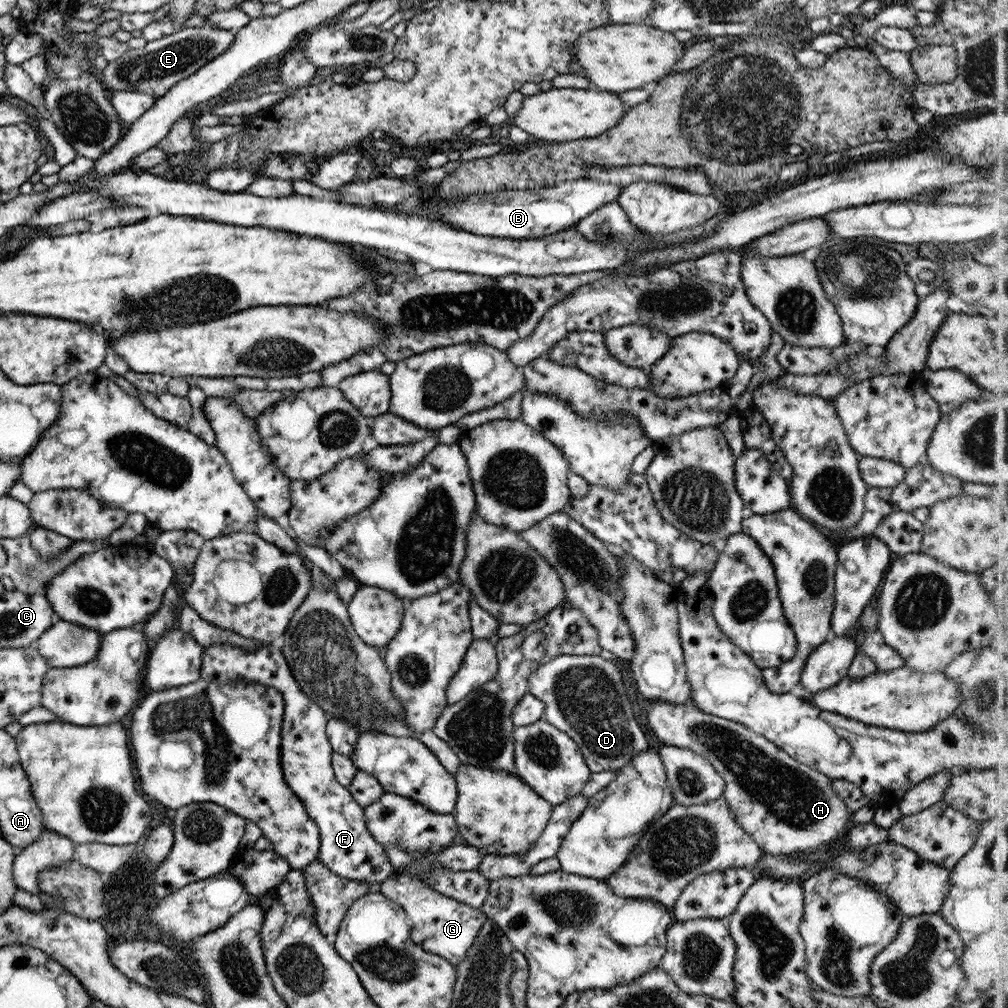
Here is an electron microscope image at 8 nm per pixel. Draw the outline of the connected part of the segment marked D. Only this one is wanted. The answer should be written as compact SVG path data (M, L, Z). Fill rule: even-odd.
M557 654L528 674L527 688L543 702L544 721L575 742L590 772L616 771L639 752L648 750L647 740L633 719L621 675L603 657Z

